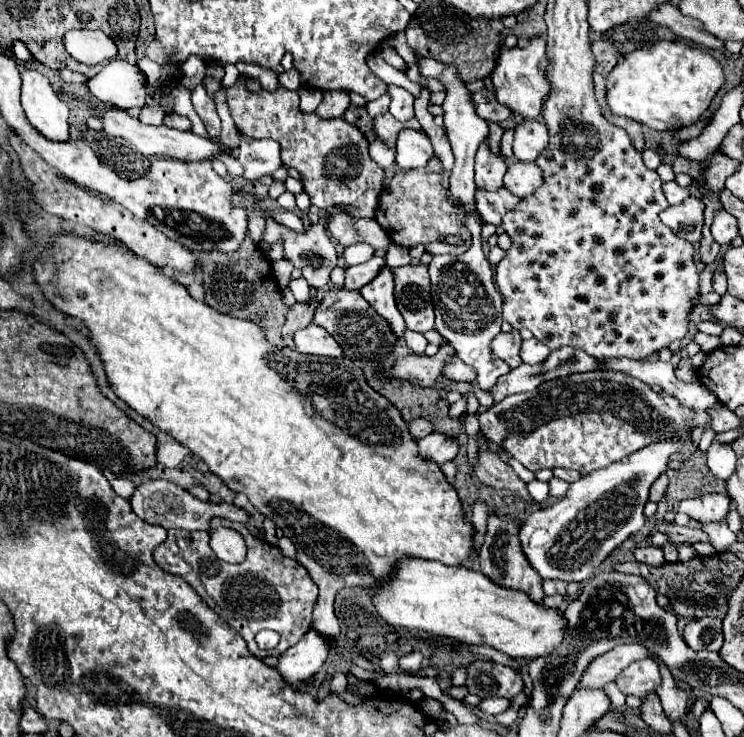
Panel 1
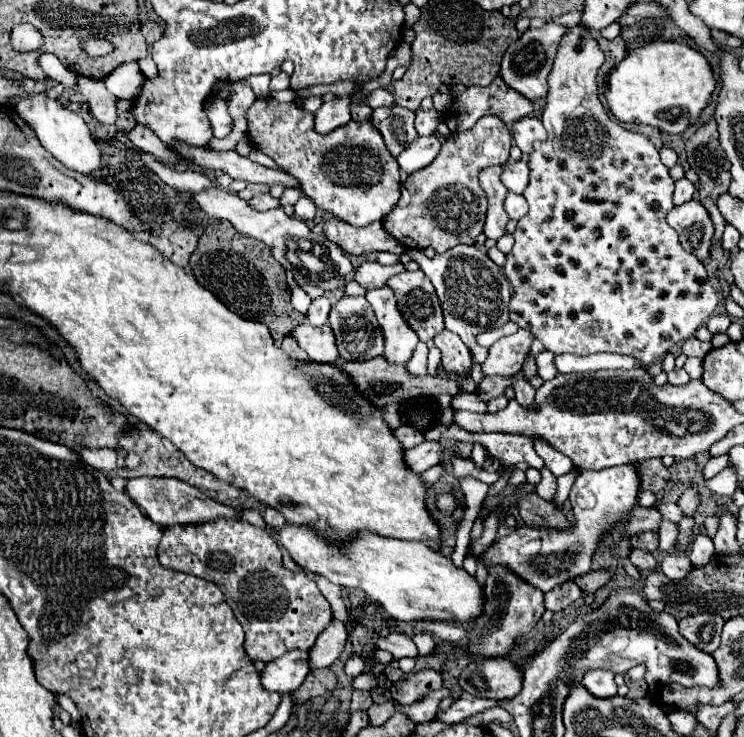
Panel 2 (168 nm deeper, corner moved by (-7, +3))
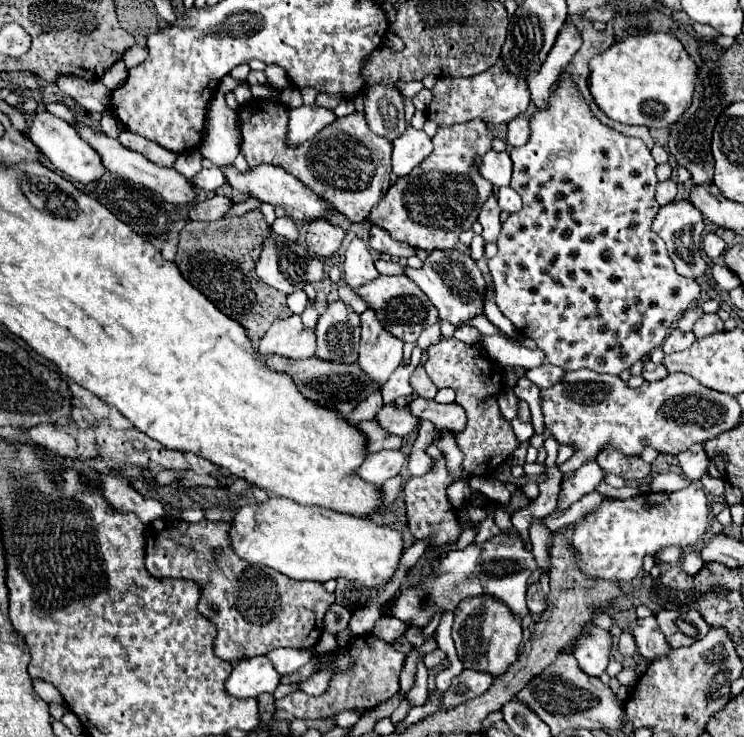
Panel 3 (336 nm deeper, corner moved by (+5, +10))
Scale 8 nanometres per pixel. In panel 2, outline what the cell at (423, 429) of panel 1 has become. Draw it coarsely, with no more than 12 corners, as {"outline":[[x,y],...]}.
{"outline":[[400,425],[394,437],[402,449],[420,445],[424,441],[422,431]]}

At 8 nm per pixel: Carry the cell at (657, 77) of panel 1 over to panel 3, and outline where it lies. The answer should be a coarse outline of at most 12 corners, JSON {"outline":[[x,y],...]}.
{"outline":[[630,36],[590,60],[622,124],[666,128],[698,66],[678,38]]}

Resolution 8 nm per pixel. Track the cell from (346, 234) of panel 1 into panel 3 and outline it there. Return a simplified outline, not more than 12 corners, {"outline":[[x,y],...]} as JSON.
{"outline":[[328,220],[308,224],[306,244],[316,256],[338,252],[346,230]]}

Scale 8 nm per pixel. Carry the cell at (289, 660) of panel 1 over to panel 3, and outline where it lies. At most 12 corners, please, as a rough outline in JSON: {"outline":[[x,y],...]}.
{"outline":[[268,656],[242,660],[228,678],[228,692],[254,698],[274,692],[280,674]]}

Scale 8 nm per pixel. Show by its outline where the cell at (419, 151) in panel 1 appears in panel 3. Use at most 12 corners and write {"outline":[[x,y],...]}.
{"outline":[[408,128],[392,146],[392,170],[406,176],[432,152],[424,130]]}

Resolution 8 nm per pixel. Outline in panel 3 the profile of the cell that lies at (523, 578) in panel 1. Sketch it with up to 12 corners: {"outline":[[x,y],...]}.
{"outline":[[492,594],[454,610],[464,668],[500,676],[518,656],[522,620]]}

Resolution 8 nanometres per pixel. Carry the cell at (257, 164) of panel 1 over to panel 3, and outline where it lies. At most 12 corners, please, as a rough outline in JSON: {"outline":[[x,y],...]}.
{"outline":[[218,166],[202,170],[192,184],[214,192],[226,182]]}

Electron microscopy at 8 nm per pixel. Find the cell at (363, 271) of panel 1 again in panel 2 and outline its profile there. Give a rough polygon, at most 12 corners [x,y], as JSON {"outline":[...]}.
{"outline":[[362,261],[354,281],[364,289],[380,289],[404,265],[384,267]]}

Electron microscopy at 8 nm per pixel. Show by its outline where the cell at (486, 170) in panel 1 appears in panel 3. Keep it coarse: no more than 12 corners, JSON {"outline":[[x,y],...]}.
{"outline":[[494,194],[484,202],[478,222],[482,238],[494,242],[500,234],[500,206]]}

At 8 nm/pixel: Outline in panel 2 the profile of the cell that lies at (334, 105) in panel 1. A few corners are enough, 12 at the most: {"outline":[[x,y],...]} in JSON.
{"outline":[[350,97],[324,103],[314,115],[322,135],[350,121]]}

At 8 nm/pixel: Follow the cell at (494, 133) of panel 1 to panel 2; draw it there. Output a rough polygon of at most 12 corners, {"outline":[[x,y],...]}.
{"outline":[[494,115],[448,137],[408,175],[384,229],[410,249],[474,245],[478,173],[504,165]]}

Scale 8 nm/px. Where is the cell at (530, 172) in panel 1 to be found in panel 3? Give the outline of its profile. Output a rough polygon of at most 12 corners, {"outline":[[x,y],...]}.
{"outline":[[490,150],[480,174],[494,186],[508,186],[512,160],[508,152]]}

